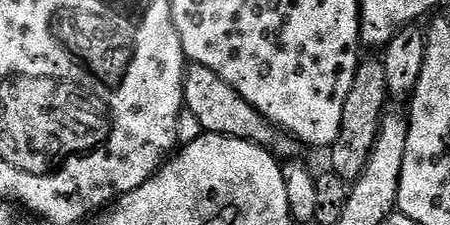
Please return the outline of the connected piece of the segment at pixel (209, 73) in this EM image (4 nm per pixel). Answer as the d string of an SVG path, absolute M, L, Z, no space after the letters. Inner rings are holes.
M198 64L188 65L187 78L183 81L183 101L185 108L197 116L201 128L208 134L225 134L228 138L244 138L246 142L256 142L280 160L295 160L300 157L301 146L296 139L261 116L261 112L257 112L253 104L249 104L232 86L225 84L225 80L217 76L217 72L209 68Z

